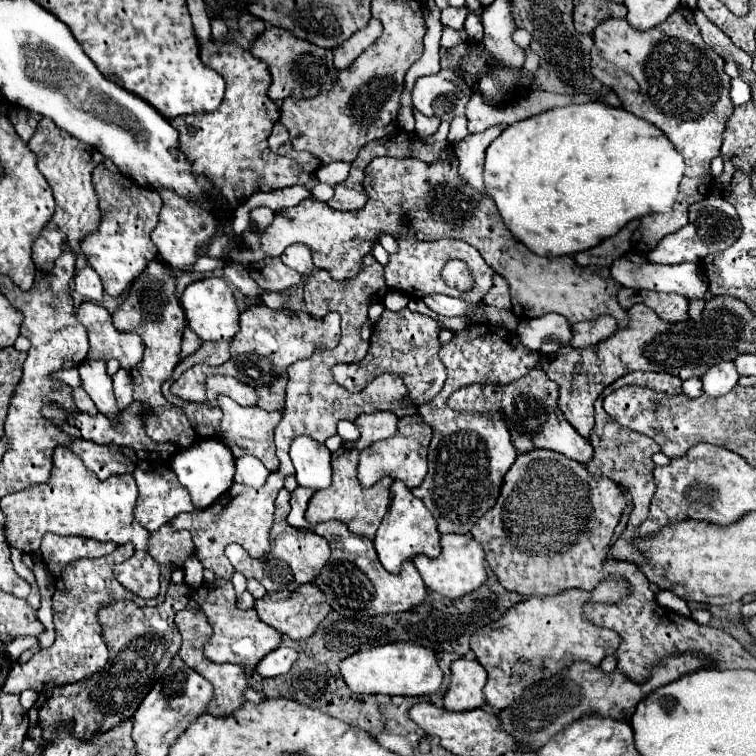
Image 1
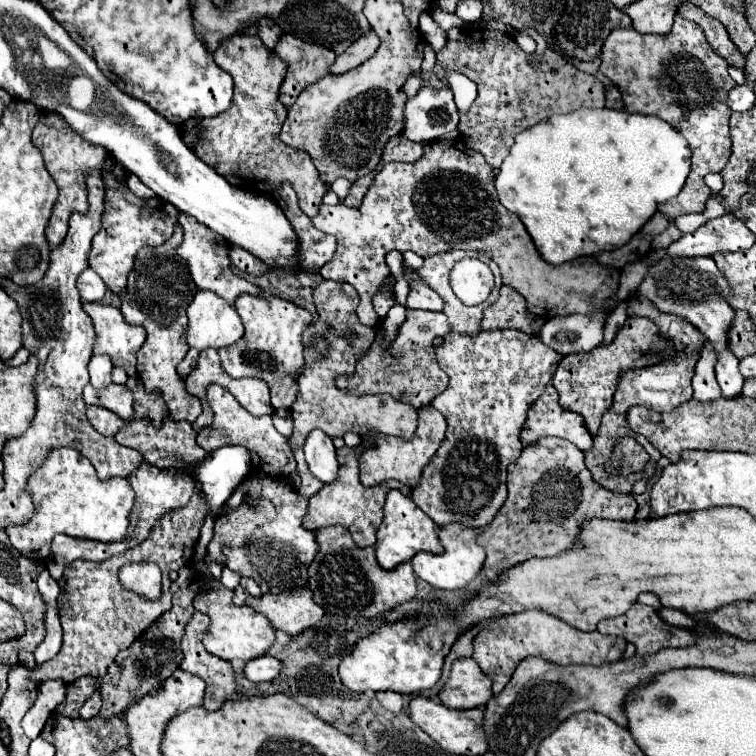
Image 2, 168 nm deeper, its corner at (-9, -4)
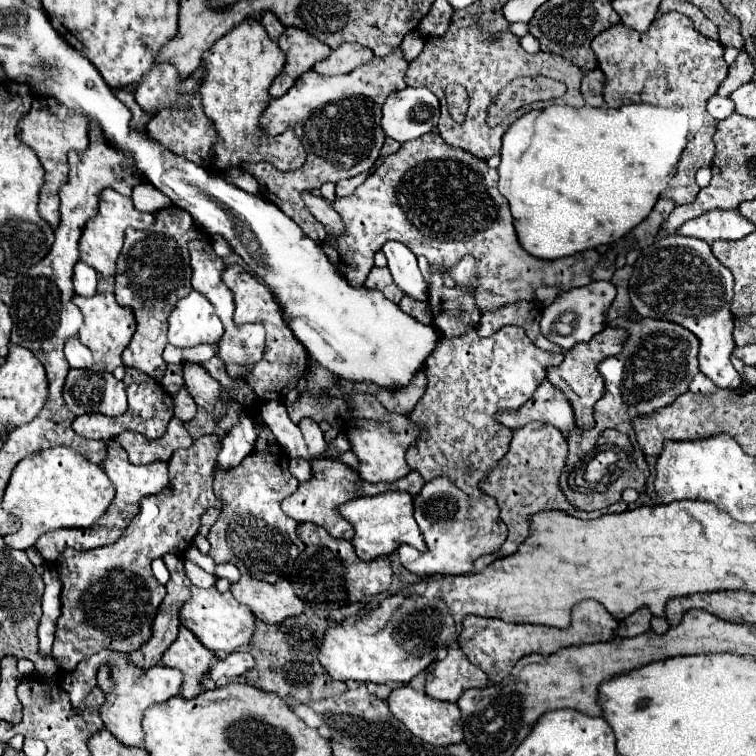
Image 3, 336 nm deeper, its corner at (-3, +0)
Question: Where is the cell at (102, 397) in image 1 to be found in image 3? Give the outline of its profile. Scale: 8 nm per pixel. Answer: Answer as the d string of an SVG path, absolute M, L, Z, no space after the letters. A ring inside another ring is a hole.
M71 337L65 341L65 359L69 367L89 367L93 365L91 351L79 341L79 337Z

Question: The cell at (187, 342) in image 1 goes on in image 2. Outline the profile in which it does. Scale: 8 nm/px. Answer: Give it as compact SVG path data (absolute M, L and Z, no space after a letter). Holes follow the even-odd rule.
M189 349L187 357L177 365L177 373L179 373L181 379L185 379L197 367L197 359L199 359L199 351L197 349Z

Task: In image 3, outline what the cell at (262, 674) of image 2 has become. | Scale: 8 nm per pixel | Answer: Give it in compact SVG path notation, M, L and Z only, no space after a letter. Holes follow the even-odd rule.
M235 651L235 653L229 653L225 659L217 661L211 665L209 673L207 673L207 679L213 679L217 681L219 677L239 677L243 675L245 671L249 671L251 667L255 665L255 659L251 657L251 653L247 651Z

